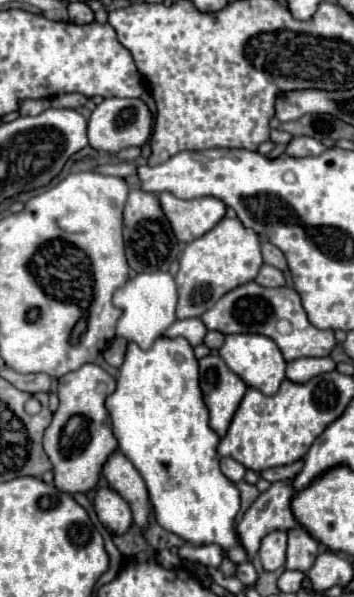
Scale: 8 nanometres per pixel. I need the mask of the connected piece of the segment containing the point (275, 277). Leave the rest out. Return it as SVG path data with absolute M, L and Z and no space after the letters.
M262 265L254 281L260 283L262 287L282 287L286 283L282 271L276 269L276 267L272 267L272 265Z

